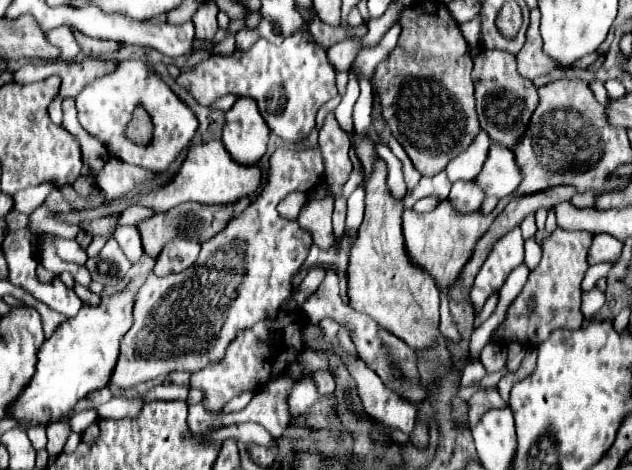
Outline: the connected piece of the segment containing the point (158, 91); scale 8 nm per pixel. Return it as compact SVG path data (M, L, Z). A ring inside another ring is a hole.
M141 60L123 62L111 74L89 82L75 100L79 110L79 124L107 148L109 156L153 172L167 170L179 152L189 146L197 130L195 114L171 92L171 88L159 76L151 74ZM135 106L143 106L155 126L153 142L147 146L137 146L125 138L125 128L133 116Z

